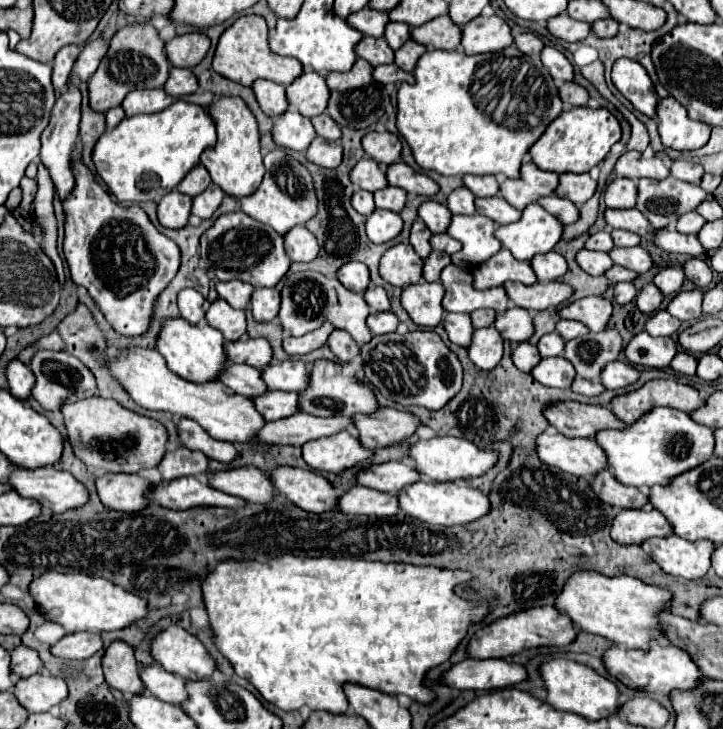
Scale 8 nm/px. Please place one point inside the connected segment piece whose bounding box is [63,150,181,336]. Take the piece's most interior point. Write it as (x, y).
(116, 253)

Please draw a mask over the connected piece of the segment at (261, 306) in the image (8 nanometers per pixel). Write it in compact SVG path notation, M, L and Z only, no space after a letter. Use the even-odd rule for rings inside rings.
M255 288L251 296L251 312L257 322L271 322L277 318L279 290L277 288Z

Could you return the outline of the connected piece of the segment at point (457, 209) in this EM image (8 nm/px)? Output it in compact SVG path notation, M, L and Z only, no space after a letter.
M457 188L447 196L447 208L451 210L451 214L473 214L475 212L473 200L475 196L467 188Z

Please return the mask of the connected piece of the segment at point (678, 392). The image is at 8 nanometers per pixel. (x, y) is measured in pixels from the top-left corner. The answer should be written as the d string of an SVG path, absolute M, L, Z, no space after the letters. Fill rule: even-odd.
M649 380L641 388L619 394L611 400L611 412L625 424L635 422L643 412L655 406L669 406L683 412L693 412L703 406L703 398L693 386L675 380Z

